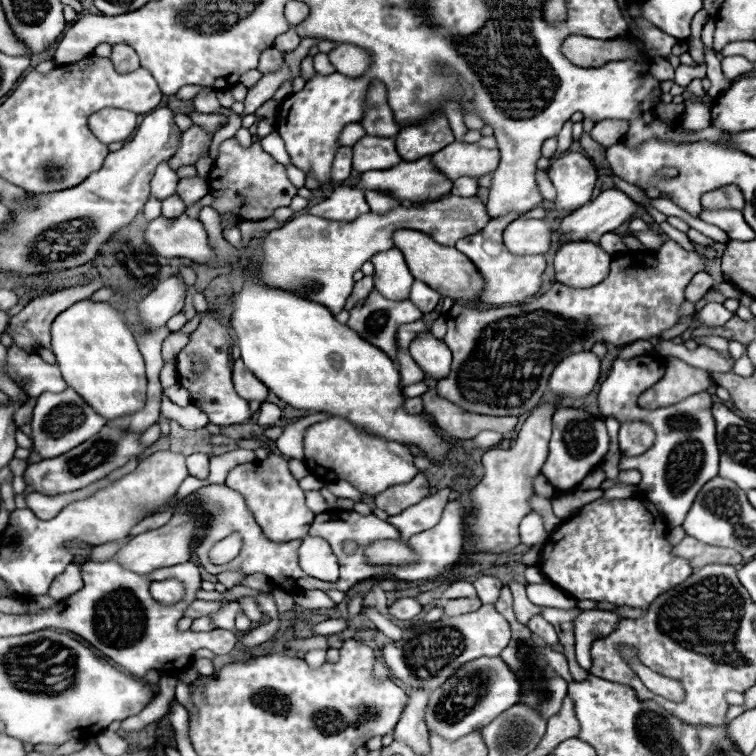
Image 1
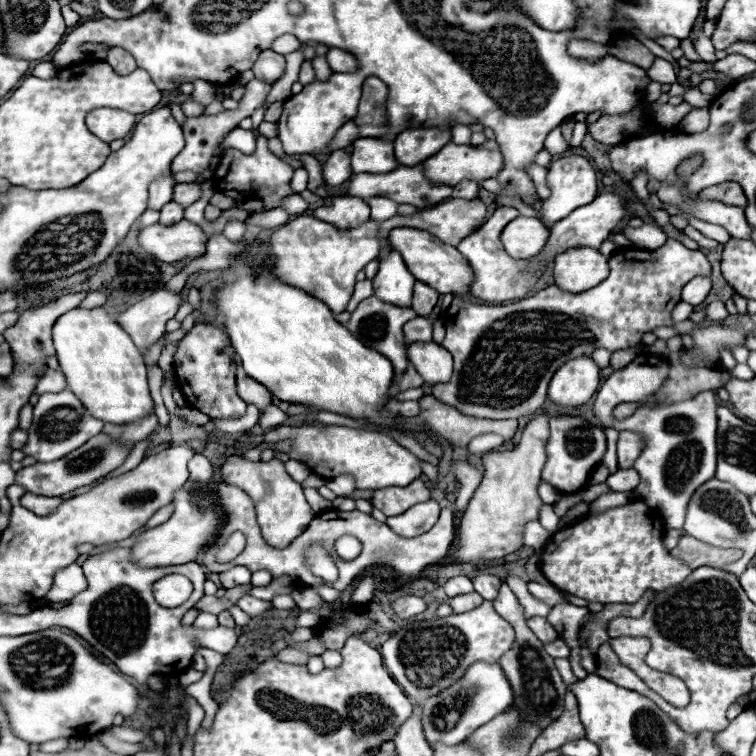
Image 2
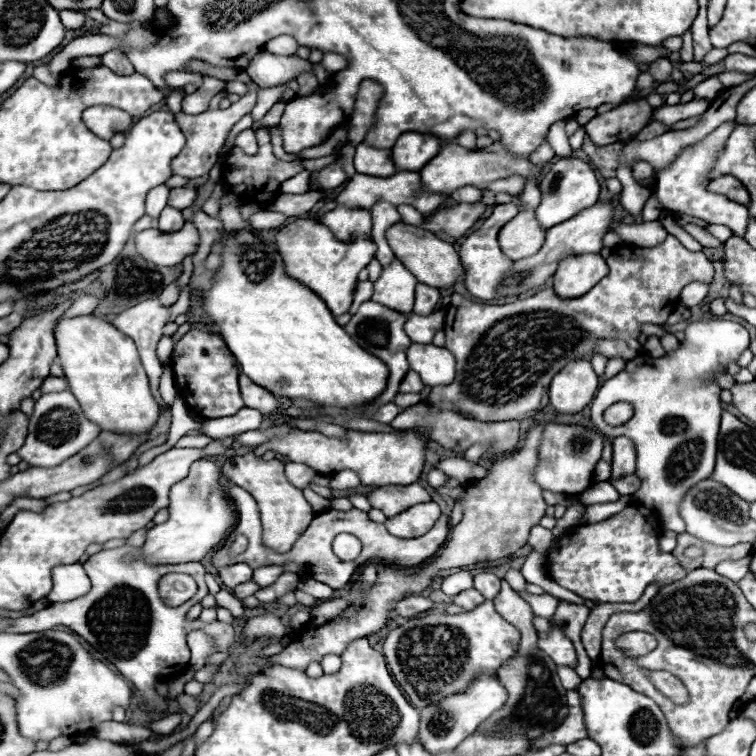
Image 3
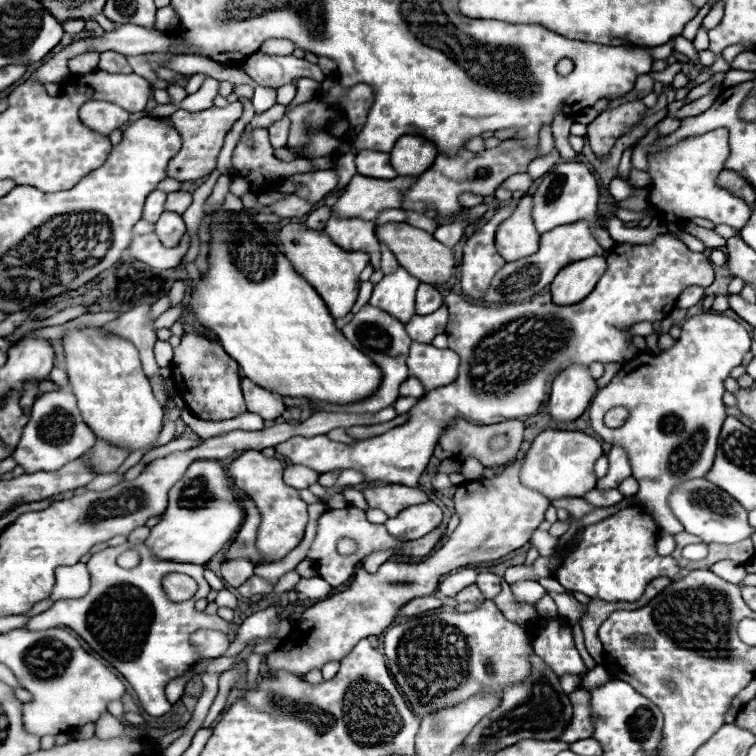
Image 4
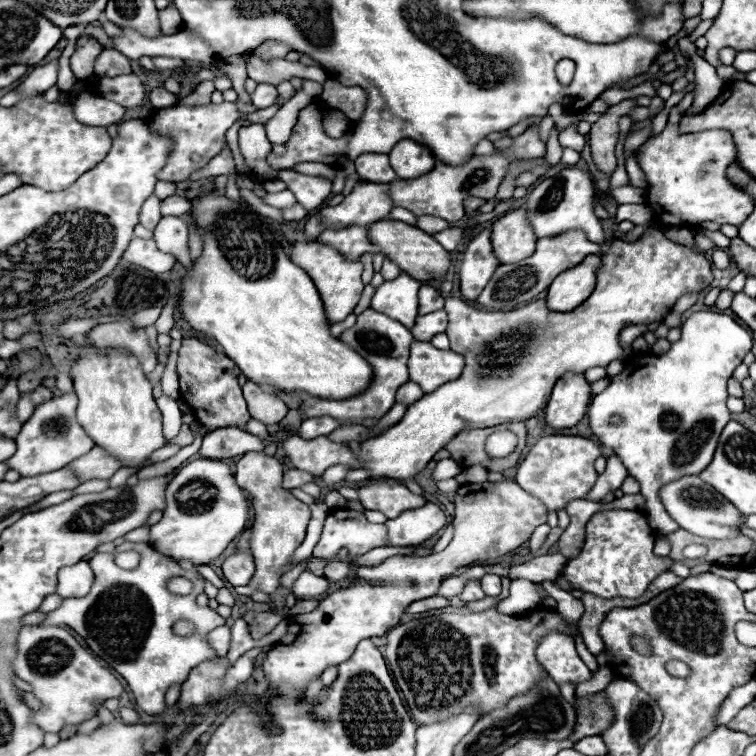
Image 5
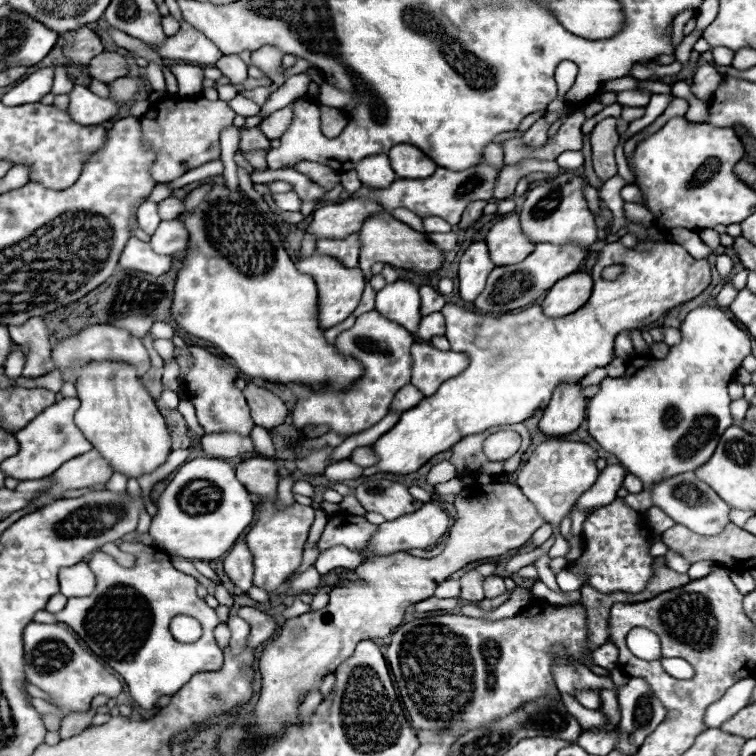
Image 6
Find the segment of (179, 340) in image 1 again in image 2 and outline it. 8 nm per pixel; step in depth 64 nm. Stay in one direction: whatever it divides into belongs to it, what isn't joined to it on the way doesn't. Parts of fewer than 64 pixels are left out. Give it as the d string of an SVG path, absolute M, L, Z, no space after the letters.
M176 342L174 344L168 344L164 350L162 350L162 356L160 356L160 368L162 370L170 370L172 368L172 360L174 360L174 352L176 352Z

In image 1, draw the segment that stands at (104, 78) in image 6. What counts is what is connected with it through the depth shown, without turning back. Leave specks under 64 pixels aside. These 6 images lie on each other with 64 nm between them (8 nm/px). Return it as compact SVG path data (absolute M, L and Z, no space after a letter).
M116 44L116 46L112 46L110 60L112 60L114 68L116 68L118 72L122 72L122 74L140 68L136 52L134 52L130 46L126 46L126 44Z

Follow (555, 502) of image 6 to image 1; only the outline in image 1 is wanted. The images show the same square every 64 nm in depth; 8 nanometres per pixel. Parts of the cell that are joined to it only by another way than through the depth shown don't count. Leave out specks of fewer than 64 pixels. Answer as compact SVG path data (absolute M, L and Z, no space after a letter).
M560 408L554 412L552 418L552 440L550 440L550 454L546 464L542 466L542 474L548 478L548 482L566 492L576 488L606 456L608 452L608 432L602 418L594 418L586 410L574 410L574 408Z

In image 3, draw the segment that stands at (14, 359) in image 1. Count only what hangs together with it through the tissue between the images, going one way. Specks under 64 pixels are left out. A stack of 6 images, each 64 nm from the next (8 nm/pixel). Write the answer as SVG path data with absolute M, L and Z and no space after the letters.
M48 376L42 384L42 392L62 392L66 390L68 384L64 378L54 378L54 376Z

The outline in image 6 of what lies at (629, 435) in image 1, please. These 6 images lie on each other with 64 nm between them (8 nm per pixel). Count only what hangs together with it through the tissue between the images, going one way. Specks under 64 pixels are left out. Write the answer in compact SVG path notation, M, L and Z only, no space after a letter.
M610 464L602 470L602 474L598 476L596 484L586 490L578 502L576 502L576 508L578 510L598 510L602 508L604 504L610 504L614 498L616 498L616 490L622 486L622 480L624 480L624 468L620 464Z

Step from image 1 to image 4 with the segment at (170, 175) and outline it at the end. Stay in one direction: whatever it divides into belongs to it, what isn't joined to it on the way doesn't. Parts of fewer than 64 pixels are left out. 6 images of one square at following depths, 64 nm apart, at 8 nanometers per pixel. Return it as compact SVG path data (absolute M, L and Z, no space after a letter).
M154 190L148 198L146 198L146 204L144 204L144 212L142 212L142 220L150 222L150 224L156 224L160 214L164 212L164 200L166 200L166 194L160 192L160 190Z

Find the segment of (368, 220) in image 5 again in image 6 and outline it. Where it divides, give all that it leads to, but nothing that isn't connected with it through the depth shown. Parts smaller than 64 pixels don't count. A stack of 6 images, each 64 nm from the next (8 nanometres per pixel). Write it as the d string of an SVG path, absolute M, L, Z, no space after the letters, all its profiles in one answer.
M350 198L342 204L322 206L312 214L308 232L314 236L316 242L320 238L346 238L348 234L354 234L370 214L380 210L384 208L380 208L376 202L366 202L360 198Z

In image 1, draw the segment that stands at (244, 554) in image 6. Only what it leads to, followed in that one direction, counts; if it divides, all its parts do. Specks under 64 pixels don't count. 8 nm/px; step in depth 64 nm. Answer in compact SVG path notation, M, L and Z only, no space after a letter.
M222 572L218 574L218 582L222 582L226 588L234 588L240 584L240 580L244 580L246 574L244 572Z

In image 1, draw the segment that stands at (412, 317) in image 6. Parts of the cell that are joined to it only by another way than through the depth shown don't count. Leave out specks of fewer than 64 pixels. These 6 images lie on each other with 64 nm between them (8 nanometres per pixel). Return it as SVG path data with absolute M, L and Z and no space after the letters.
M390 248L372 258L374 264L374 288L392 300L408 300L414 276L410 274L404 256L398 248Z

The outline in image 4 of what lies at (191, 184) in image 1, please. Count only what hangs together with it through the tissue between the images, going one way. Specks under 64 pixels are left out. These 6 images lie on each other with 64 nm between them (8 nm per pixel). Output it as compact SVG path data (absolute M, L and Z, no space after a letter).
M172 192L168 194L166 198L166 204L164 204L164 210L172 210L176 214L184 214L184 210L192 204L192 194L188 192Z

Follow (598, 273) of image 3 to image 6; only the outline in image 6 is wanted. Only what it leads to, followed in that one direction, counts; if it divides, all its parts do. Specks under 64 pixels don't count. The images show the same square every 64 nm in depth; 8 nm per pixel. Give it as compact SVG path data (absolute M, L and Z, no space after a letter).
M572 272L570 276L558 280L546 294L542 302L542 310L548 318L562 318L568 316L584 302L588 302L592 292L592 276L586 272Z

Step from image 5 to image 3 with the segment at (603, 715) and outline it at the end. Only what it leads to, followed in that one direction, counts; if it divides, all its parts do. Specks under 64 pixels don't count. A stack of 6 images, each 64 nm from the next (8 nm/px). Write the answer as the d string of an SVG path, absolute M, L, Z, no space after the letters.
M568 690L566 696L568 696L568 706L570 706L566 720L556 730L534 740L534 746L548 746L548 744L564 744L566 746L576 740L588 738L588 730L584 724L584 712L582 712L582 696L576 690Z

